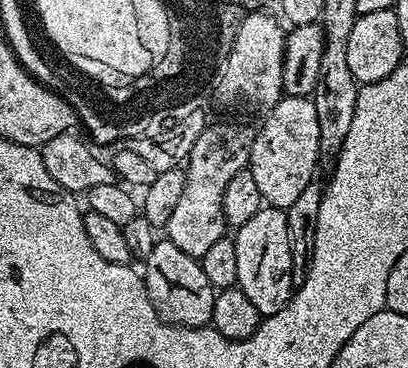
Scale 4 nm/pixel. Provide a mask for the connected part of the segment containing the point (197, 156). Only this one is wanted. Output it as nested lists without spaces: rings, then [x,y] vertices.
[[[211,122],[199,135],[197,142],[193,142],[193,150],[185,161],[185,186],[165,229],[166,239],[171,240],[177,250],[185,250],[185,254],[196,258],[201,257],[209,246],[213,246],[213,242],[220,240],[228,231],[229,225],[222,208],[225,188],[238,171],[248,167],[255,133],[256,129],[247,124]]]

